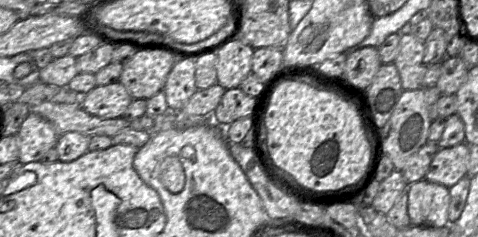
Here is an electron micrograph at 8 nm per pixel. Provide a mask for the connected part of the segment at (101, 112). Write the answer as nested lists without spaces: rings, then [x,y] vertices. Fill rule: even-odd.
[[[121,83],[96,86],[80,97],[81,107],[91,115],[112,119],[122,117],[134,99]]]

